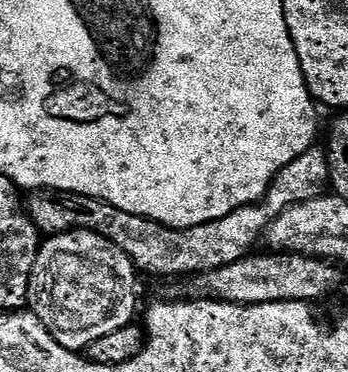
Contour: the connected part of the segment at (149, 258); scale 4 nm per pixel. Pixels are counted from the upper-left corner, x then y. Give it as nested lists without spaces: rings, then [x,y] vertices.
[[[314,148],[303,152],[287,168],[283,168],[275,176],[275,180],[267,188],[267,192],[257,202],[252,202],[250,206],[239,208],[219,220],[211,220],[207,224],[199,224],[191,228],[171,228],[159,224],[155,220],[147,220],[143,216],[131,216],[131,212],[123,212],[115,208],[109,202],[100,202],[91,196],[83,196],[75,192],[63,192],[62,190],[35,190],[28,195],[27,209],[37,229],[46,235],[65,234],[69,230],[90,230],[107,240],[111,240],[137,267],[142,275],[154,274],[157,278],[177,278],[180,274],[193,274],[200,276],[223,268],[227,264],[235,264],[235,260],[248,258],[256,242],[260,243],[265,237],[266,230],[269,229],[276,218],[287,208],[295,204],[303,204],[307,200],[315,200],[326,193],[329,186],[329,156],[324,149]]]

